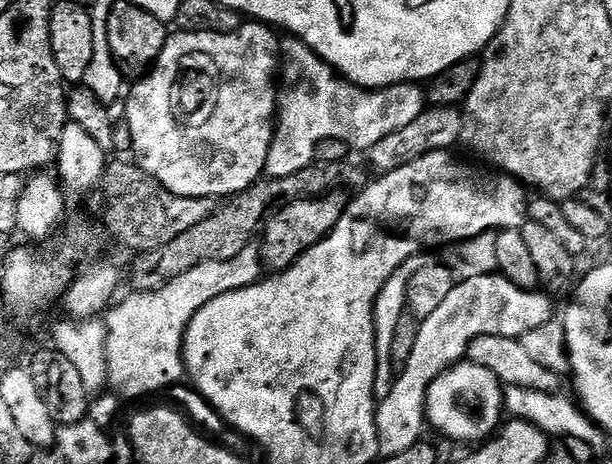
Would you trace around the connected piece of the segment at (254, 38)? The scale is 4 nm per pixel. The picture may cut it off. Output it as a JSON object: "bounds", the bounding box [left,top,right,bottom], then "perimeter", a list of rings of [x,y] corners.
{"bounds":[122,23,281,199],"perimeter":[[[241,23],[238,28],[229,33],[173,32],[162,47],[155,65],[133,84],[136,85],[133,89],[131,86],[127,90],[126,100],[122,105],[123,120],[127,121],[130,127],[135,164],[147,171],[158,183],[162,183],[162,187],[174,191],[174,195],[186,195],[187,197],[227,199],[236,193],[246,191],[246,187],[250,187],[256,181],[261,180],[264,177],[264,164],[266,163],[266,155],[270,151],[276,119],[280,43],[281,38],[278,36],[277,30],[263,23]]]}

